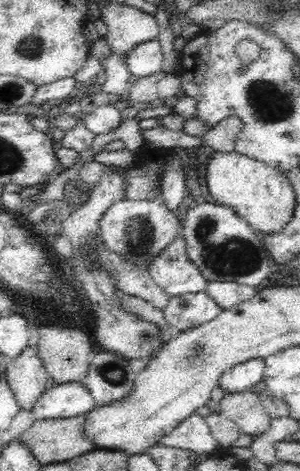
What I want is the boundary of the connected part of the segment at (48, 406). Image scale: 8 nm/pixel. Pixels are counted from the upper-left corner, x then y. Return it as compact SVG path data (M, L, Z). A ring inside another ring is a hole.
M81 380L51 383L44 395L36 401L33 415L38 420L86 415L94 410L92 392Z

